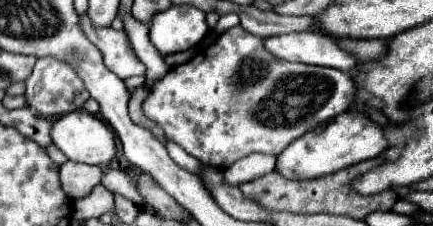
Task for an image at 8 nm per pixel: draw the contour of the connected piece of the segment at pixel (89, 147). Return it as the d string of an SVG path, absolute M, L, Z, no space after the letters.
M72 111L68 115L62 115L54 121L52 125L52 141L54 145L70 159L76 163L86 163L86 165L106 165L114 155L116 155L116 145L114 145L114 133L112 129L98 119L96 115L90 115L86 111Z

